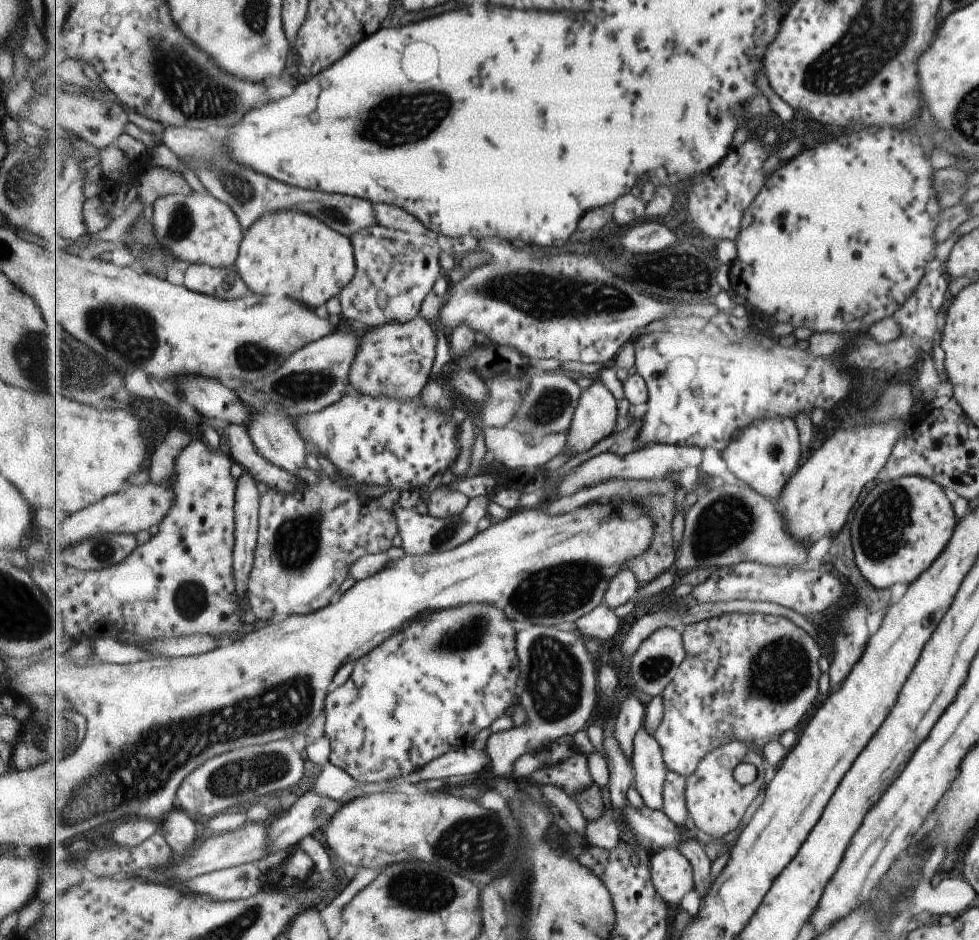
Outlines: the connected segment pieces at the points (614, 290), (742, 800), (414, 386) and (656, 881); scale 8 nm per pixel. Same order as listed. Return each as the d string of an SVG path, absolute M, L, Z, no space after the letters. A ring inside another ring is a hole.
M497 236L478 239L477 248L485 250L487 254L491 256L491 262L485 264L485 266L475 268L473 274L467 274L467 276L461 278L459 282L449 285L449 297L446 299L443 306L441 306L441 318L439 318L441 330L446 332L447 335L454 331L457 326L467 324L469 328L473 328L473 332L481 332L481 334L491 339L493 343L501 344L501 346L505 346L506 349L515 348L515 350L523 352L523 354L529 356L531 359L554 359L558 362L574 361L587 364L601 362L603 365L610 365L621 351L621 348L632 341L641 328L649 326L651 322L659 322L659 320L663 320L663 318L667 318L667 316L673 316L675 310L677 310L677 308L675 308L673 304L669 304L669 302L655 302L653 298L641 296L633 284L629 284L629 282L614 276L601 262L597 262L597 260L593 260L593 258L589 258L589 256L581 256L581 254L574 252L573 249L568 252L563 250L554 251L553 253L549 253L549 256L537 256L537 251L535 251L534 247L517 248L517 246L513 246L510 241L502 240Z
M733 741L720 746L710 752L700 762L698 769L686 778L686 801L689 816L695 826L710 835L714 839L722 838L731 834L733 830L743 824L743 816L747 814L753 800L759 796L763 784L765 784L765 760L761 754L749 748L749 744L741 741ZM741 762L749 762L757 768L757 777L748 785L741 785L733 778L735 768Z
M422 317L402 324L391 322L385 327L366 329L359 333L359 352L349 372L354 391L363 396L399 396L401 400L418 398L426 388L437 354L437 334Z
M677 847L651 853L650 868L654 888L669 905L679 904L695 888L692 862Z

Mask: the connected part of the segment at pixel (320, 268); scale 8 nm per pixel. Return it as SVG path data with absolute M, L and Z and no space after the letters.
M297 210L265 214L245 236L235 268L255 294L270 298L289 296L316 311L323 311L331 298L340 298L356 276L356 254L351 237L333 230L311 214Z

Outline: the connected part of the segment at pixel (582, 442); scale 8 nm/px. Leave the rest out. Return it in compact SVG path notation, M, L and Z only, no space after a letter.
M602 381L593 383L581 392L562 452L573 456L589 452L601 440L613 435L621 420L617 404L616 394Z

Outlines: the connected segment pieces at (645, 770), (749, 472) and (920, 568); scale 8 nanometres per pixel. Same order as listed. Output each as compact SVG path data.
M641 728L633 741L632 765L635 783L643 803L649 808L662 810L664 803L664 784L668 766L659 741Z
M785 416L785 420L761 420L751 428L745 428L722 452L722 458L736 478L775 502L782 498L785 488L803 466L803 450L795 420Z
M903 476L875 484L855 510L849 528L855 565L874 588L887 589L896 582L909 585L941 555L955 524L952 506L935 482L921 476Z

